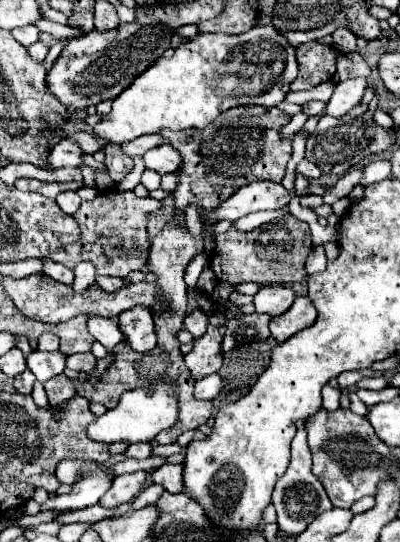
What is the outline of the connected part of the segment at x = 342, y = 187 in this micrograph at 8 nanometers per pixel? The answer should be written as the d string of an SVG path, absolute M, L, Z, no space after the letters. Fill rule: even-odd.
M354 171L354 173L346 173L332 189L330 189L330 193L326 193L324 195L324 203L328 203L328 205L332 205L334 201L338 201L338 199L342 199L342 197L348 197L350 195L350 191L354 189L354 185L358 183L358 179L360 179L360 175L362 175L362 171Z

